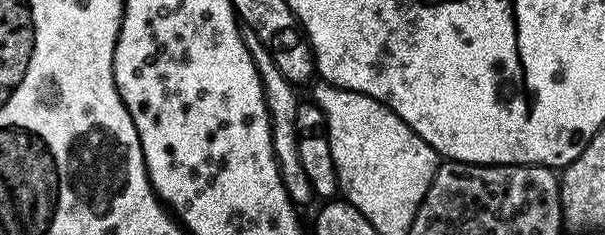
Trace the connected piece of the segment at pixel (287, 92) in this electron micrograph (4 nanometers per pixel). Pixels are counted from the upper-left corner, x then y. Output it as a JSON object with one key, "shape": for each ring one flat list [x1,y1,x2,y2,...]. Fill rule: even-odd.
{"shape":[[245,30,244,36,245,43,255,60,255,68,259,72,263,84,273,147,279,164,279,172,283,176,283,184,287,188,294,206,304,208,304,206,309,206,312,202,315,202,315,195,311,188,311,180,307,180,307,172,303,172,303,163,299,160,299,144,297,143,297,129,295,128,295,116,297,115,297,103,299,101,298,91,293,83,287,81,283,76,283,72,279,72,275,60,271,60,271,52,267,52,267,48,261,43,259,36,250,30]]}

